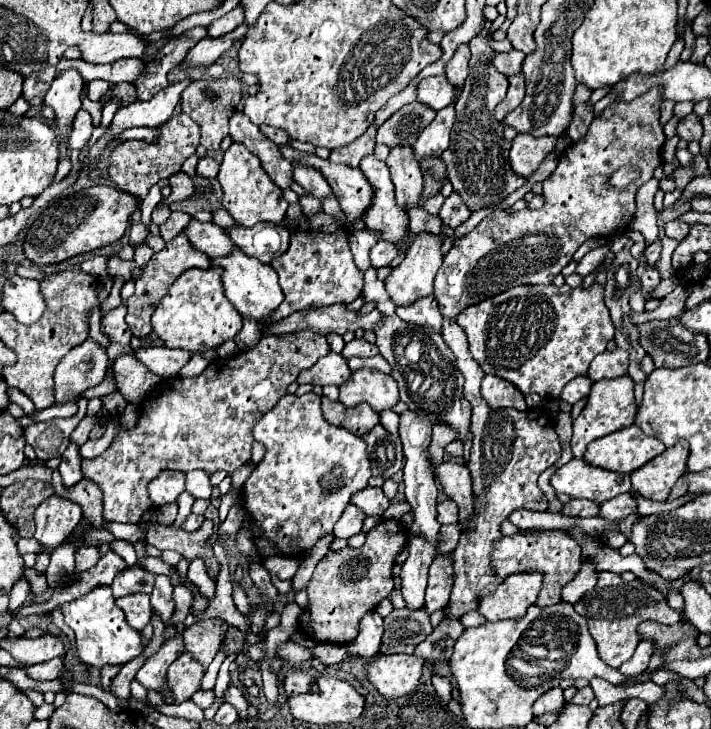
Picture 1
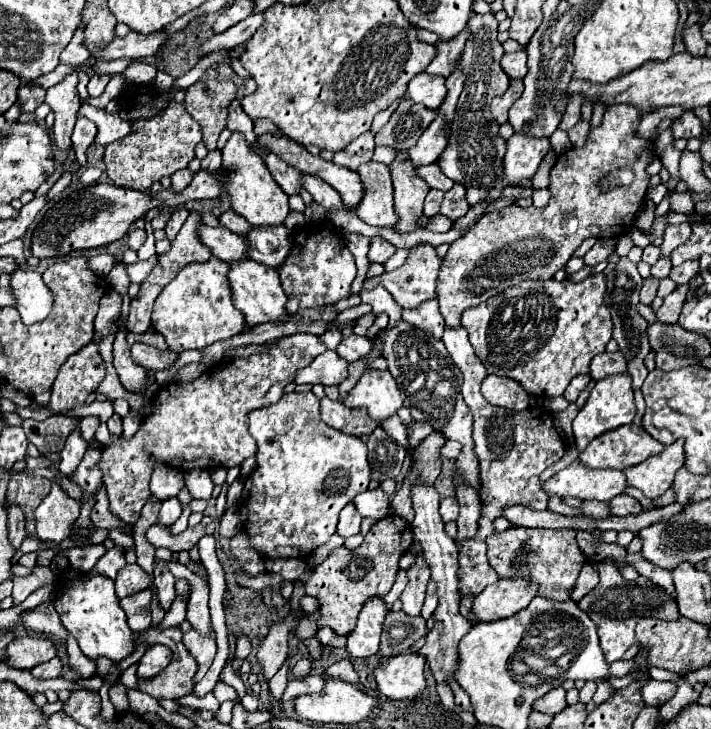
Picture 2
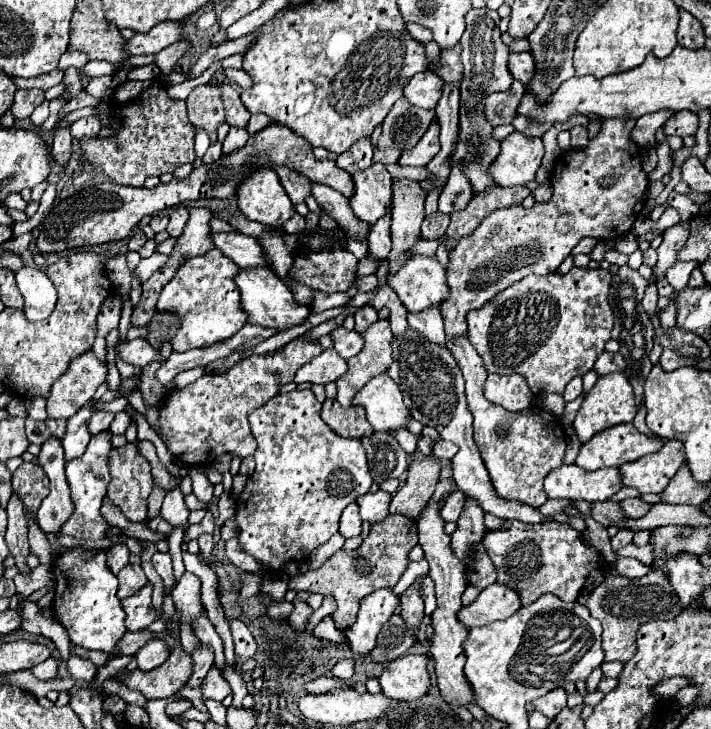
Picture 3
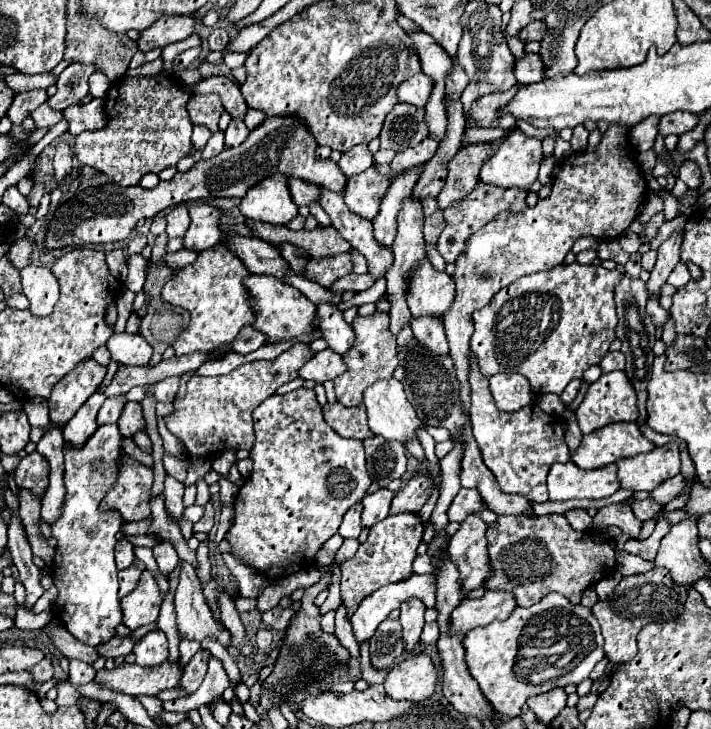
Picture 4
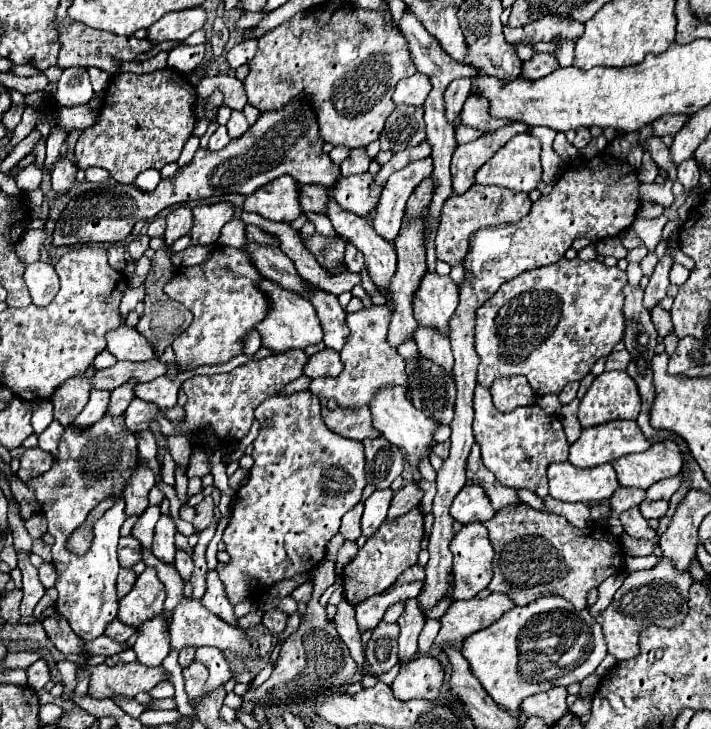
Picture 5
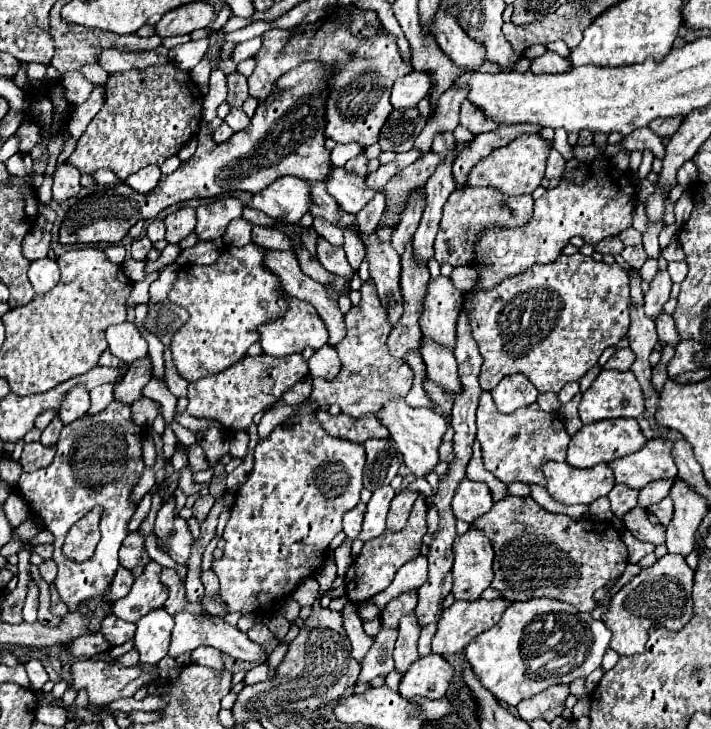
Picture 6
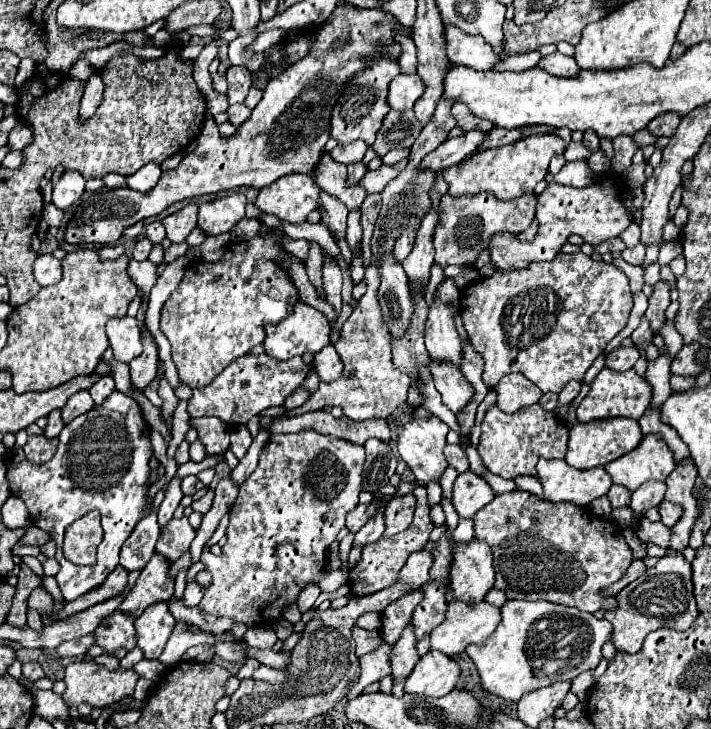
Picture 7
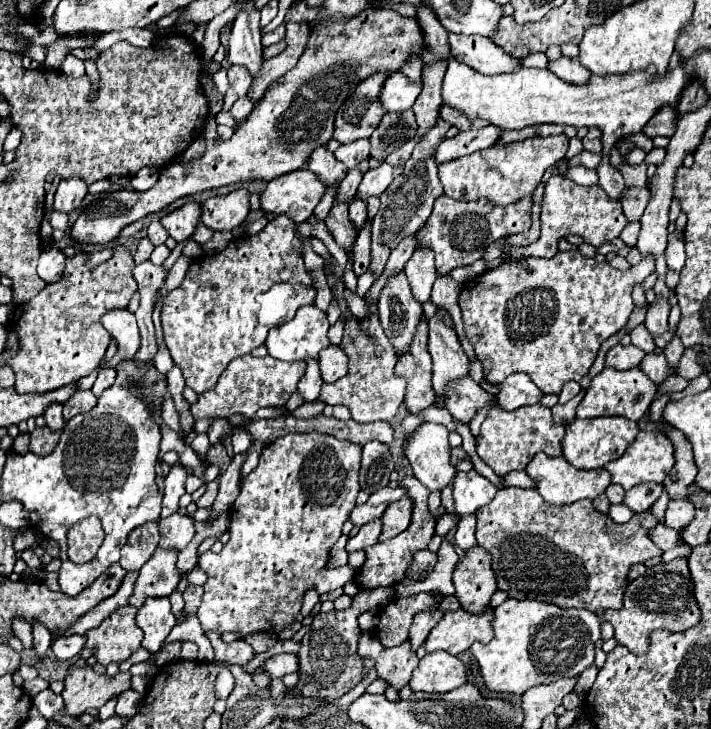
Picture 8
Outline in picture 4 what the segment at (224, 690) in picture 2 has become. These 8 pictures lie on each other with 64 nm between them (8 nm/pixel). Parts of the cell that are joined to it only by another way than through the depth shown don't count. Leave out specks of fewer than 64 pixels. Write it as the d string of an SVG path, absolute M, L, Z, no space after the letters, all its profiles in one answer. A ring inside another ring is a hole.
M210 656L208 674L206 674L204 682L200 684L200 688L192 696L188 696L184 700L164 702L164 710L166 712L190 712L190 710L196 710L198 706L208 704L212 698L214 700L220 698L226 688L230 688L230 678L226 676L224 668L222 668L222 662L216 660L214 656Z

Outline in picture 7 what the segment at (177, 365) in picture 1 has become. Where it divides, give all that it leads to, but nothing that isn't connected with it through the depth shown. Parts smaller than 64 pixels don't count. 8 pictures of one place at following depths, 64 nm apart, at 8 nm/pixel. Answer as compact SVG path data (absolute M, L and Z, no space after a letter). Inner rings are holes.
M124 316L124 318L112 318L106 324L106 334L110 340L110 348L114 350L114 358L120 362L129 364L142 352L142 340L140 330L136 324L136 318Z

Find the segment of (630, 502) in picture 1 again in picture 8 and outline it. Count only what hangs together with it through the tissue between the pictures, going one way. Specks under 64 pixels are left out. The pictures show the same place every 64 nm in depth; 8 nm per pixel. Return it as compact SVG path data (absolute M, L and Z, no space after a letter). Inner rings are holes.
M670 500L666 514L664 514L664 524L668 528L680 530L692 522L694 516L694 504L686 500Z

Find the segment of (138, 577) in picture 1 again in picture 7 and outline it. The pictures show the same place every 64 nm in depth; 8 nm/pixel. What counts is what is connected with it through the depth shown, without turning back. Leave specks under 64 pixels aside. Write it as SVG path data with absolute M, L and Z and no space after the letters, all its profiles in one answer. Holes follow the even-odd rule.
M116 566L116 570L112 574L108 574L108 580L100 588L92 590L88 596L80 596L80 600L66 602L64 610L56 614L56 620L62 620L64 616L72 616L72 614L76 614L80 610L86 610L88 606L94 606L98 602L106 602L110 598L120 596L124 592L126 584L128 584L128 572L122 566Z

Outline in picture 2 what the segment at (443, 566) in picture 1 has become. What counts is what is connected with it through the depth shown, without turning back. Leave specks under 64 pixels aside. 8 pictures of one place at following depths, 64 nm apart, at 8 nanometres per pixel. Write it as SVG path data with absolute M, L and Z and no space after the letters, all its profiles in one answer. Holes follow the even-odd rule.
M430 580L427 584L426 590L426 602L424 602L424 618L428 620L432 614L434 614L434 610L438 608L438 594L436 594L436 582L434 580Z

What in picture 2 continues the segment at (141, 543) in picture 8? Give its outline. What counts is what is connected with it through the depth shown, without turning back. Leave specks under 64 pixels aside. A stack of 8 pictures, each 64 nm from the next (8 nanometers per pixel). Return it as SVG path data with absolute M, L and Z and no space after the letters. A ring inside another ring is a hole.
M114 546L112 550L108 550L108 552L96 562L96 566L94 566L90 572L92 572L94 576L106 576L106 578L114 580L116 574L118 574L118 570L124 568L124 566L126 566L124 550L118 548L118 546Z

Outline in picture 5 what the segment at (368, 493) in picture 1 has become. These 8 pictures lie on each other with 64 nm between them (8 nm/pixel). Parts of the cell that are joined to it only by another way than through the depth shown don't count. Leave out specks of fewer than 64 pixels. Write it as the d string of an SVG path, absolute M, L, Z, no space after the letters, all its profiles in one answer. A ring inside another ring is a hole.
M390 488L376 490L370 498L364 500L364 514L362 514L362 534L372 536L376 528L386 520L386 512L390 506L394 492Z

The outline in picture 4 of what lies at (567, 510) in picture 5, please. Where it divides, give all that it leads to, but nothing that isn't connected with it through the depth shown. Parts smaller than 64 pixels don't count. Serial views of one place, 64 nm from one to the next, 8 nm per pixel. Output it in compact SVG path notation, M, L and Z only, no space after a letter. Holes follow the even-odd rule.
M570 510L570 512L566 512L564 514L566 518L568 518L568 522L570 522L570 526L574 528L574 530L588 530L590 528L590 524L592 524L592 518L586 514L586 510Z

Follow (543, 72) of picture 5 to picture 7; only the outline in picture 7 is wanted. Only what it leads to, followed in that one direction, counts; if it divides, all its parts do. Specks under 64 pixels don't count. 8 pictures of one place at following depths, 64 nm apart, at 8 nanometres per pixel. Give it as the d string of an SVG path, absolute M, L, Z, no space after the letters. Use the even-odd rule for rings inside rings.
M560 52L542 56L542 60L538 62L538 68L546 70L550 74L556 74L556 76L576 76L576 72L580 72L580 68L576 66L574 58L564 56Z

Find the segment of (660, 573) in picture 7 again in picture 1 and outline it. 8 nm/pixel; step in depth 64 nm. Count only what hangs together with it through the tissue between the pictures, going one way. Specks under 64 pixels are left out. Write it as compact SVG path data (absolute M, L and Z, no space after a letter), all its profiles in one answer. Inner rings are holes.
M600 572L596 586L574 604L574 610L588 620L588 632L596 642L598 656L610 668L620 668L622 662L626 662L634 654L640 642L640 636L638 636L640 622L652 620L664 626L672 626L680 622L680 614L672 610L668 602L664 602L658 590L644 586L640 580L624 584L622 578L612 572Z

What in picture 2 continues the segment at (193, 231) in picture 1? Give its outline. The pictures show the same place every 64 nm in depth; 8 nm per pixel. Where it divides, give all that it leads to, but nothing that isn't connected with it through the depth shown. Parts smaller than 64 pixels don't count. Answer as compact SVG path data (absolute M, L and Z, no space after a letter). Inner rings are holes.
M200 224L200 228L196 230L198 232L198 238L200 242L210 248L212 256L216 256L218 260L238 260L238 258L246 258L246 248L248 248L248 242L240 236L240 234L234 234L222 226L206 226L206 224Z

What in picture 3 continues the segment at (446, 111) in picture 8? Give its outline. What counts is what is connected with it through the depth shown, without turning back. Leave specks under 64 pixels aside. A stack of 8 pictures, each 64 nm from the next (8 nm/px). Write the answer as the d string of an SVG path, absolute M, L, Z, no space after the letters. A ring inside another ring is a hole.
M514 80L510 90L488 96L486 98L486 116L488 116L490 124L492 126L510 124L512 118L516 116L516 108L518 108L524 92L526 92L526 86L518 80Z

